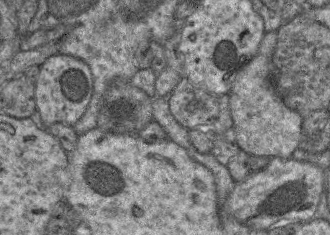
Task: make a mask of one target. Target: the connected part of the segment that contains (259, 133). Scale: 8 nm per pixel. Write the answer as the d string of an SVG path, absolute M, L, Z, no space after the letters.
M277 31L265 32L257 53L240 69L229 92L229 110L236 143L249 155L291 158L300 142L303 118L290 109L276 92L271 76L271 60Z

